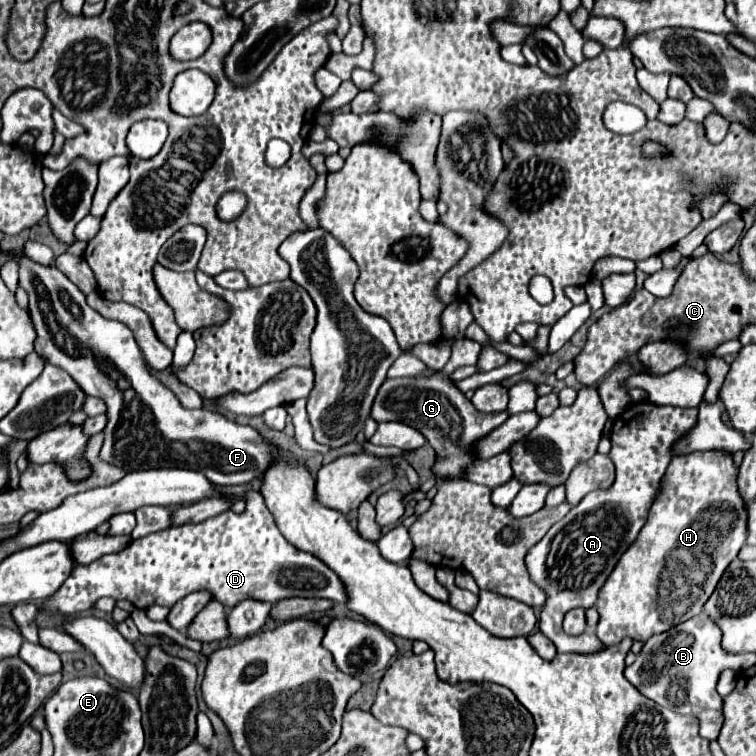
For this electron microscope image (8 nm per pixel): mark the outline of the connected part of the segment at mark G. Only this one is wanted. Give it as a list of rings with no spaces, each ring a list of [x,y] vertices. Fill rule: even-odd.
[[[447,364],[441,374],[435,376],[415,376],[415,378],[387,378],[375,398],[375,404],[371,408],[371,418],[377,422],[395,420],[409,424],[417,428],[435,450],[435,462],[431,464],[431,472],[439,480],[461,480],[465,470],[477,460],[473,454],[475,442],[491,434],[495,428],[499,428],[505,418],[509,418],[507,412],[499,414],[481,414],[475,410],[475,406],[465,400],[465,396],[455,388],[451,380],[447,380],[447,374],[453,372],[453,366]]]

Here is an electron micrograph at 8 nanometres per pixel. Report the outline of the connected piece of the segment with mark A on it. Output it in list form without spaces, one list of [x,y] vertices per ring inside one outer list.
[[[649,400],[629,404],[615,418],[613,430],[609,436],[611,438],[609,458],[613,460],[615,470],[617,470],[613,486],[607,490],[595,490],[595,492],[587,494],[575,508],[569,510],[569,514],[559,524],[551,526],[551,530],[545,534],[543,540],[539,540],[527,552],[525,566],[527,566],[529,578],[547,594],[547,600],[545,600],[541,616],[539,616],[539,628],[555,644],[557,652],[595,652],[595,650],[603,648],[603,644],[595,636],[569,636],[569,634],[565,634],[561,628],[563,614],[571,608],[577,608],[577,606],[587,608],[587,606],[595,604],[599,588],[605,584],[605,580],[611,574],[611,570],[615,568],[617,560],[631,546],[631,542],[637,538],[639,530],[643,528],[643,524],[647,520],[647,510],[649,510],[649,506],[659,490],[661,476],[665,474],[665,468],[671,460],[671,444],[675,442],[675,438],[679,438],[691,426],[695,426],[695,422],[697,422],[697,408],[659,406],[659,404],[653,404]]]

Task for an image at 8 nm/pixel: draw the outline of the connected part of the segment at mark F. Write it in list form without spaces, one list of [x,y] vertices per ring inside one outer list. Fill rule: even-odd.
[[[21,254],[19,286],[29,294],[31,318],[37,330],[35,352],[43,356],[49,364],[63,368],[87,396],[97,396],[107,404],[107,426],[103,430],[105,440],[99,452],[99,458],[103,462],[109,462],[127,472],[149,468],[199,470],[217,486],[247,484],[253,478],[263,478],[263,474],[277,462],[281,448],[265,440],[255,428],[237,424],[223,414],[211,410],[185,410],[175,398],[175,394],[149,374],[143,354],[133,338],[133,332],[125,324],[117,320],[107,320],[93,308],[89,308],[85,302],[85,294],[61,270],[57,270],[57,266],[37,264],[27,254]],[[73,304],[79,306],[79,316],[75,316]]]

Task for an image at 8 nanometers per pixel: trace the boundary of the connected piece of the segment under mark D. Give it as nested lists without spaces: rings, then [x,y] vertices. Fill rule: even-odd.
[[[249,490],[245,494],[247,504],[241,514],[235,514],[231,510],[225,510],[223,514],[217,514],[213,518],[207,518],[201,524],[195,526],[177,526],[175,530],[167,528],[161,532],[153,532],[145,538],[133,540],[125,550],[107,554],[87,566],[75,566],[67,582],[61,584],[61,588],[49,596],[43,604],[43,612],[49,614],[61,614],[65,618],[73,618],[79,612],[85,612],[93,606],[97,598],[111,596],[115,600],[129,600],[135,608],[149,608],[153,604],[167,606],[171,608],[177,600],[183,596],[197,592],[197,590],[207,590],[213,600],[221,602],[225,608],[233,608],[243,600],[259,600],[259,602],[279,602],[283,598],[293,598],[293,596],[303,596],[303,598],[327,598],[333,602],[345,604],[345,590],[343,584],[339,582],[337,574],[329,570],[319,558],[297,550],[293,544],[289,544],[279,528],[275,526],[275,520],[271,512],[265,506],[265,500],[261,492]],[[283,570],[315,570],[315,574],[283,574]]]

